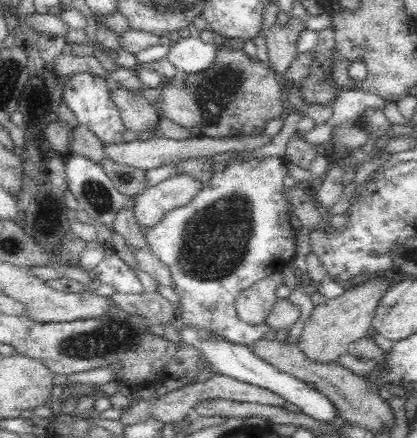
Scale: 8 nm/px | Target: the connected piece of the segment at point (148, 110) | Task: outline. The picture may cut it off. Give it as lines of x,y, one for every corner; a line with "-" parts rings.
113,83
109,86
111,99
120,110
126,129
131,129
138,134
153,132
159,116
155,113
155,106
149,102
141,92
133,92

